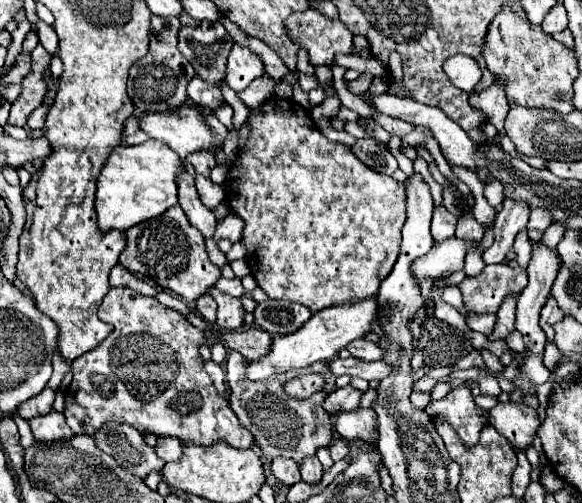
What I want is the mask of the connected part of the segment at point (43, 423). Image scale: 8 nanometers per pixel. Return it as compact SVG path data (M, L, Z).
M51 409L47 415L33 417L29 421L29 427L37 441L61 441L61 439L73 437L71 429L65 425L63 413L55 411L55 409Z

